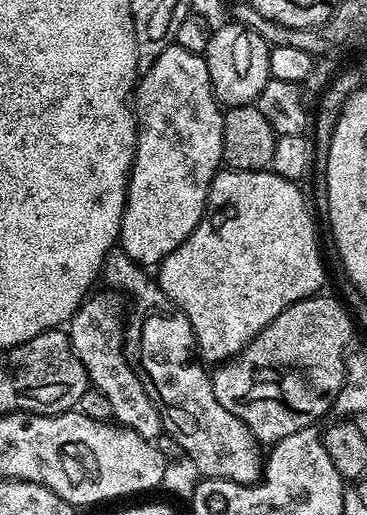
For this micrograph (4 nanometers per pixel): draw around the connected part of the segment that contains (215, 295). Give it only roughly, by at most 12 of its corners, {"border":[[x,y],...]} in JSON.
{"border":[[222,169],[159,264],[200,358],[324,288],[298,184]]}

